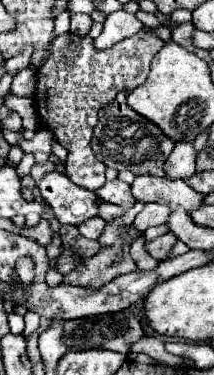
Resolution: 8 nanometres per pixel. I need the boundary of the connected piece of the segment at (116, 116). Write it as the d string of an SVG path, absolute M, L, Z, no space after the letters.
M120 92L114 98L114 102L98 110L98 126L94 128L94 136L92 136L92 150L94 150L94 156L100 162L104 162L108 168L130 170L136 176L138 174L164 176L164 162L172 152L172 148L174 148L174 142L166 138L156 124L152 124L150 120L142 118L138 112L128 108L126 92Z

